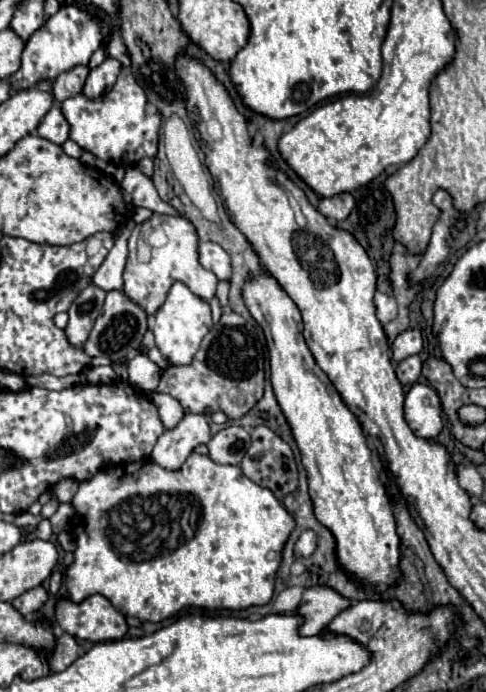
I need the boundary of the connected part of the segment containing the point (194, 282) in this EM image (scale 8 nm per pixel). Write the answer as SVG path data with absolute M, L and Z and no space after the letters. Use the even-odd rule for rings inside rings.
M155 213L151 219L143 221L141 225L135 225L133 235L129 237L129 257L123 273L125 279L123 291L149 315L153 315L155 309L163 305L167 297L167 289L171 289L171 281L183 281L197 297L203 297L205 301L213 299L217 289L217 277L201 267L197 245L199 245L199 235L193 223L185 217ZM143 245L149 249L147 257L139 257L139 247Z

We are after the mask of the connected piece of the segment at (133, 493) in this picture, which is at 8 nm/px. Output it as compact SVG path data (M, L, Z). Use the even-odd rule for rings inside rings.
M191 453L179 471L167 471L155 465L153 461L115 465L107 471L99 471L89 481L83 481L79 485L79 491L75 493L71 503L75 507L73 535L77 539L77 549L73 553L75 561L65 573L65 585L67 585L69 597L73 601L83 601L83 597L89 597L91 593L103 593L121 615L131 615L131 617L137 617L139 621L153 621L153 623L169 619L187 607L199 607L199 609L211 609L211 611L217 611L217 609L239 611L239 609L269 603L273 597L273 587L275 587L275 577L281 563L283 547L287 543L287 537L295 529L293 517L287 513L287 509L277 501L277 497L269 489L247 479L237 465L219 465L211 461L209 455L199 455L199 453Z

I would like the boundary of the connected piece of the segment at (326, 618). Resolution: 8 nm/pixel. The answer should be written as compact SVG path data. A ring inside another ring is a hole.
M321 585L307 587L303 591L303 599L297 609L297 613L303 613L305 617L303 629L299 631L303 635L315 635L323 631L329 625L329 621L333 621L333 617L343 609L347 609L349 605L351 605L351 599L343 597L331 587L321 587Z

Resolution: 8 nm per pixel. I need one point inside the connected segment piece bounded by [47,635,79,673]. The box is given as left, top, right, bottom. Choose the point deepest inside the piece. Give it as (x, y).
(65, 654)

